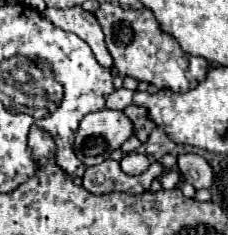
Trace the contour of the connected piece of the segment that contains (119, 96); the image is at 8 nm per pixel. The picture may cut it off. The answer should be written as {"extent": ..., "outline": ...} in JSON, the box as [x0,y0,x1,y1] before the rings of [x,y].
{"extent":[107,88,133,110],"outline":[[[119,88],[119,90],[115,90],[115,92],[107,98],[107,108],[111,108],[111,110],[123,110],[123,108],[127,108],[131,102],[133,102],[133,92],[127,90],[127,88]]]}

